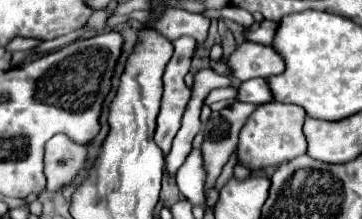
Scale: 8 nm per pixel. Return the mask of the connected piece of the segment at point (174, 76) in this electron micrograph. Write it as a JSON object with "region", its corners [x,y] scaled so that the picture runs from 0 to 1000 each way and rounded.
{"region":[[[506,164],[475,196],[481,237],[448,352],[445,511],[434,530],[428,594],[428,648],[450,703],[467,703],[472,648],[500,584],[500,521],[511,511],[528,447],[528,411],[514,393],[508,352],[525,320],[544,205],[541,183],[525,164]]]}

